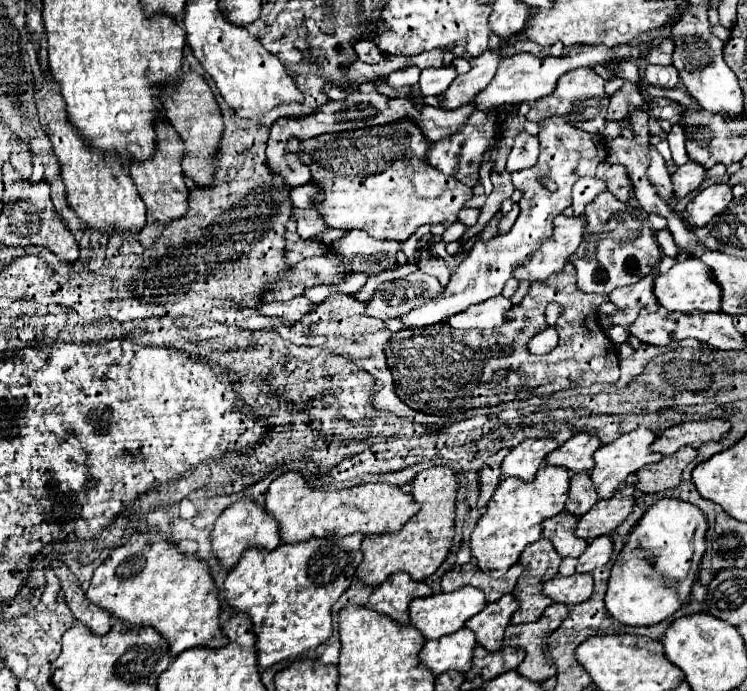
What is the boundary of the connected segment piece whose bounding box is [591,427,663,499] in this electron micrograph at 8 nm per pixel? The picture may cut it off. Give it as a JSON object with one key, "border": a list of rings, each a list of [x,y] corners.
{"border":[[[639,427],[631,433],[621,435],[617,441],[607,443],[601,449],[595,451],[595,469],[591,471],[591,479],[593,479],[593,485],[603,499],[609,499],[611,495],[615,495],[615,491],[625,483],[627,475],[637,473],[643,465],[657,463],[657,461],[663,459],[659,453],[651,453],[651,443],[655,439],[657,439],[657,433],[653,433],[647,427]]]}

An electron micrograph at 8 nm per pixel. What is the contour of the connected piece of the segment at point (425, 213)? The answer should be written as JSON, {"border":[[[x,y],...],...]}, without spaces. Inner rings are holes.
{"border":[[[409,119],[363,131],[325,133],[307,141],[291,139],[287,143],[287,153],[297,155],[301,163],[305,163],[311,169],[311,183],[315,183],[325,195],[325,199],[317,203],[315,209],[319,211],[327,227],[341,231],[361,229],[375,239],[391,239],[399,243],[407,241],[421,225],[453,225],[457,221],[457,213],[473,197],[471,187],[443,175],[425,161],[427,149],[427,139],[419,131],[419,127]]]}

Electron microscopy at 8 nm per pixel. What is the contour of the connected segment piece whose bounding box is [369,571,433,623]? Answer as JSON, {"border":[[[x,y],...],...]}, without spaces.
{"border":[[[401,571],[373,589],[369,597],[369,607],[389,615],[399,623],[409,623],[409,603],[417,597],[429,597],[431,593],[433,589],[427,583],[413,581],[407,573]]]}

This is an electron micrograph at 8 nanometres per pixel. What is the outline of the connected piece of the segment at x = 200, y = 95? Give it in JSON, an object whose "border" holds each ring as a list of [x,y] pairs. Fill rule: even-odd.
{"border":[[[195,71],[183,73],[183,79],[179,79],[179,85],[185,85],[185,87],[171,87],[171,95],[163,95],[163,109],[165,109],[169,123],[175,127],[175,131],[185,143],[183,173],[195,183],[209,187],[213,181],[213,173],[215,173],[213,159],[217,155],[217,145],[223,133],[223,115],[215,103],[215,97],[209,85],[203,81],[199,73]]]}

